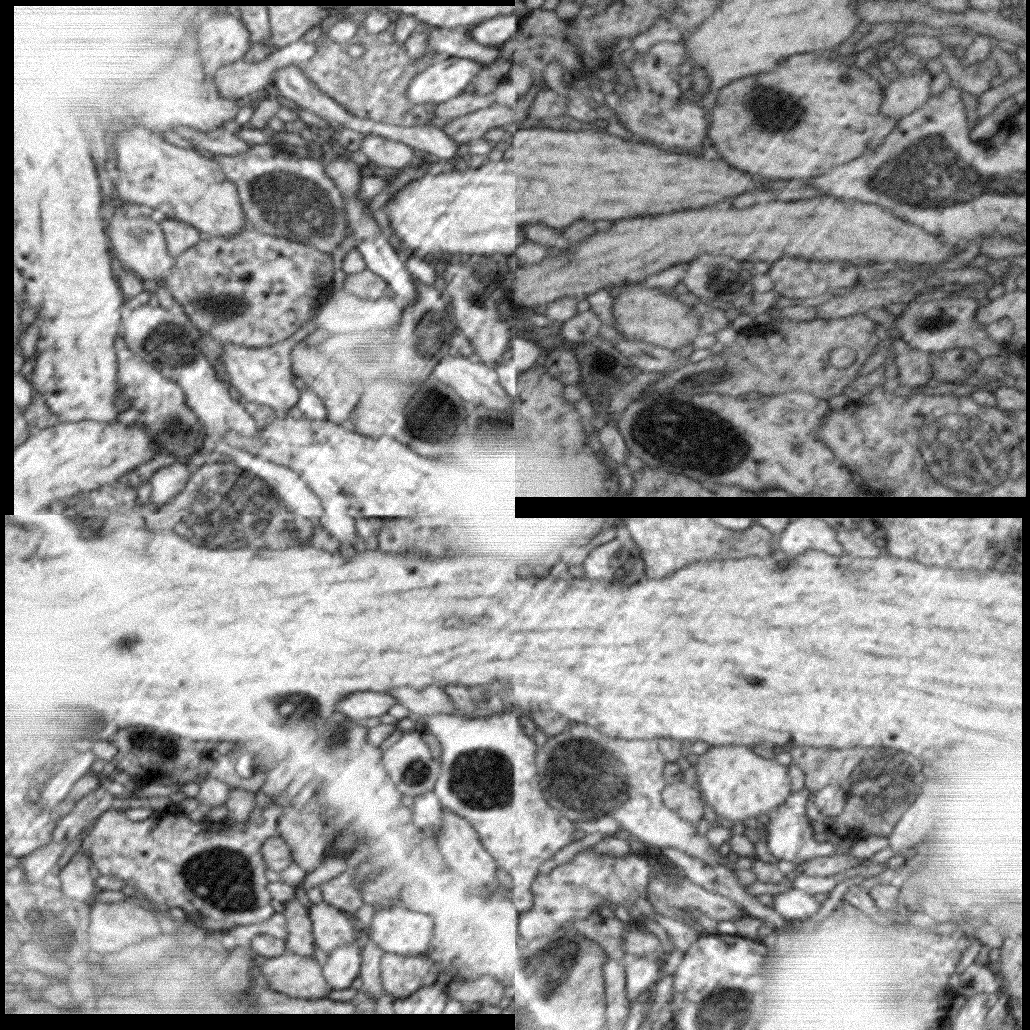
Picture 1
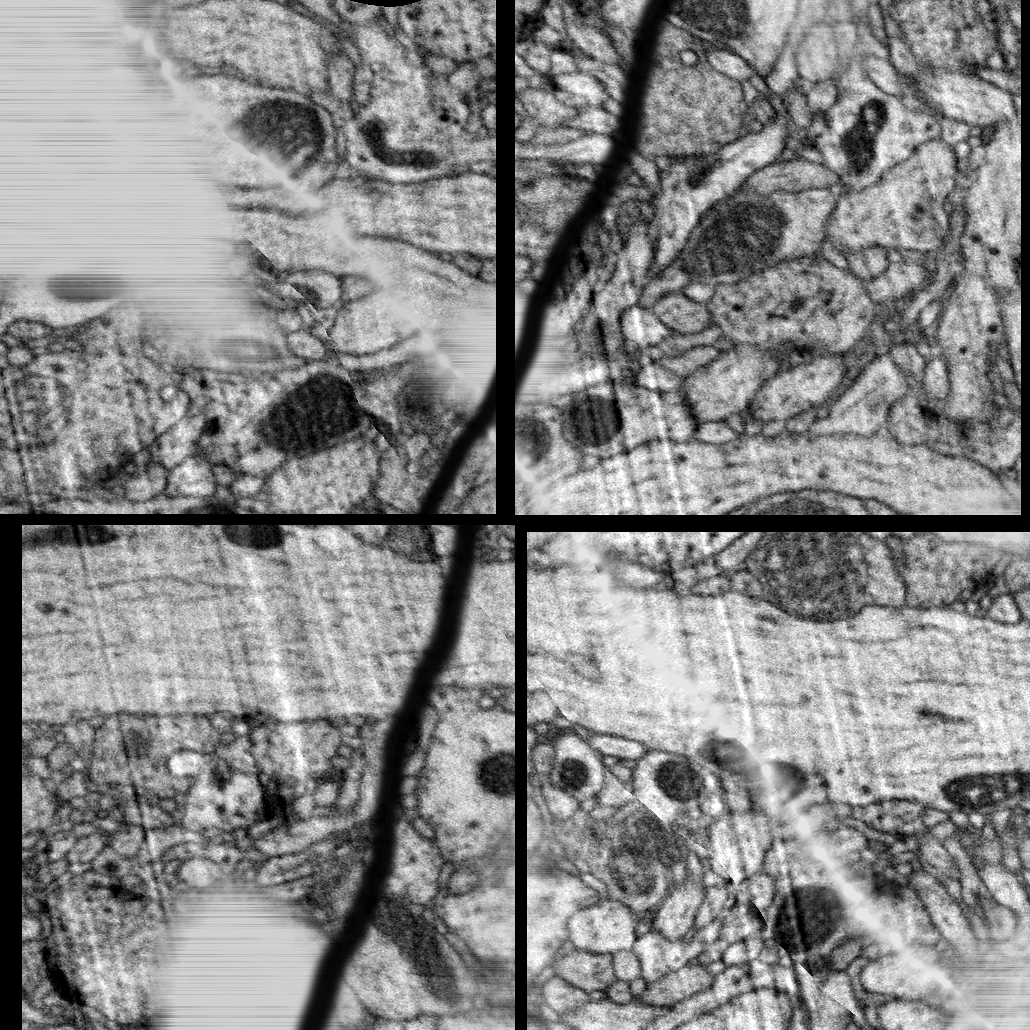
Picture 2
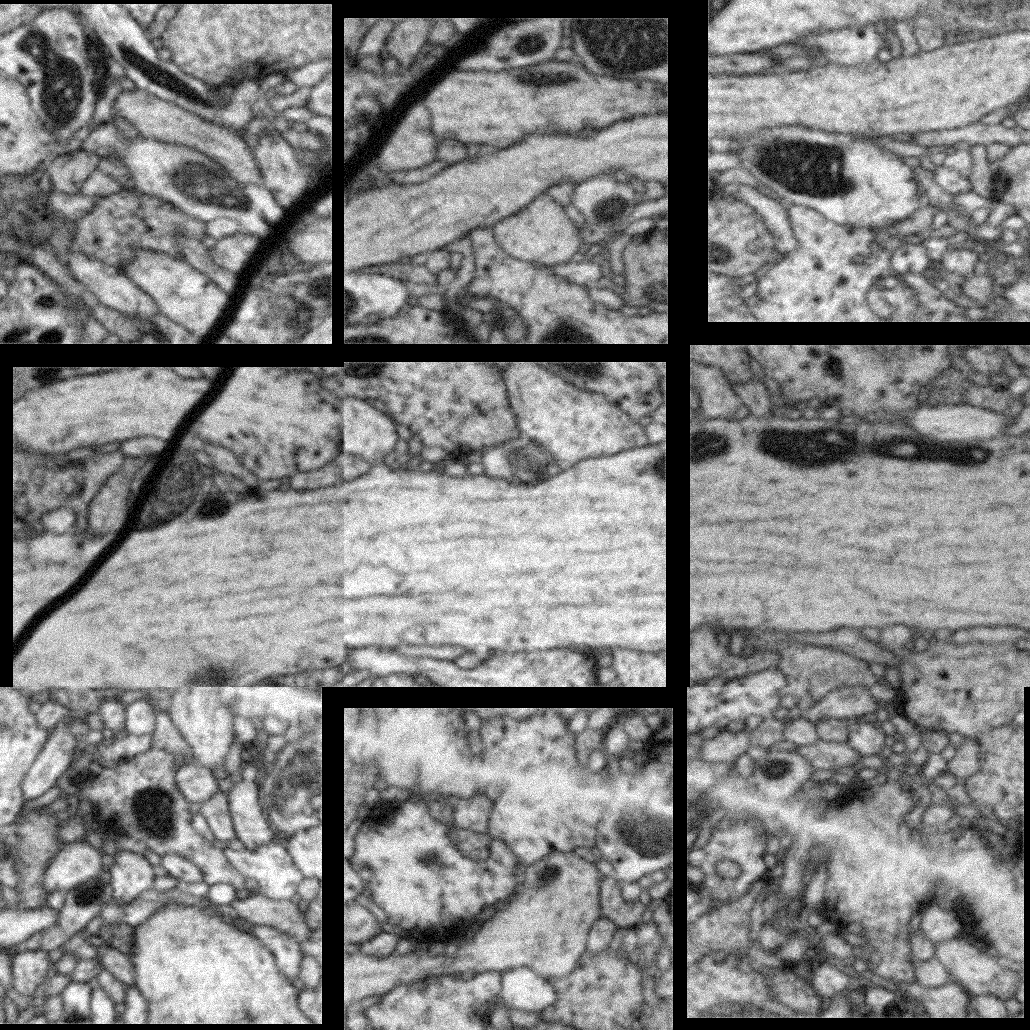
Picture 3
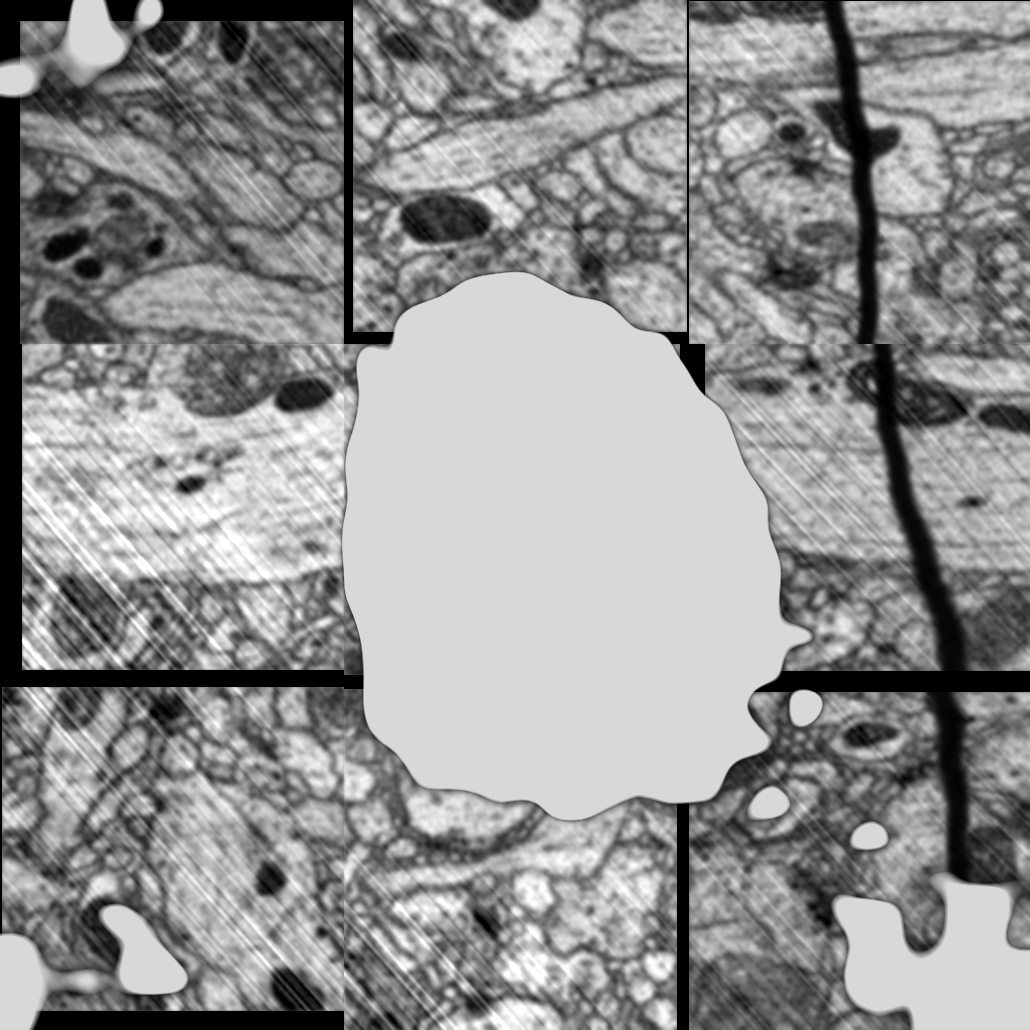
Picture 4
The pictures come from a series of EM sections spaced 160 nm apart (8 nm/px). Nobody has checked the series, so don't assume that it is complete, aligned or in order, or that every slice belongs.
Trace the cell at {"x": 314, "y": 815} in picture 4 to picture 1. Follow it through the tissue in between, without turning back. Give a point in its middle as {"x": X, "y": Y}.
{"x": 292, "y": 976}

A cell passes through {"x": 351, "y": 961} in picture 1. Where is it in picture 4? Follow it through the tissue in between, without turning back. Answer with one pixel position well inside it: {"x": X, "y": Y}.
{"x": 298, "y": 750}

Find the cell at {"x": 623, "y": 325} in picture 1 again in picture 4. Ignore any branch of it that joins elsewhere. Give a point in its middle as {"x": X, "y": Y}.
{"x": 670, "y": 145}

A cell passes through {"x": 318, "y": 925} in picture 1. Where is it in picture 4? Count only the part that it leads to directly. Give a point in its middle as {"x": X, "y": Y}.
{"x": 293, "y": 709}

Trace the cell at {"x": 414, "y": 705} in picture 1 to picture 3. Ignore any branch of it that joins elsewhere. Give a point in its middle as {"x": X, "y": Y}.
{"x": 512, "y": 682}

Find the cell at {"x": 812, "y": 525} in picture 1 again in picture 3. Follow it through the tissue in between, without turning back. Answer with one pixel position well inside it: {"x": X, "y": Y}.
{"x": 717, "y": 400}

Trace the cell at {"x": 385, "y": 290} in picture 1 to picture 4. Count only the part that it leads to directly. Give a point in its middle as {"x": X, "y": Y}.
{"x": 313, "y": 181}

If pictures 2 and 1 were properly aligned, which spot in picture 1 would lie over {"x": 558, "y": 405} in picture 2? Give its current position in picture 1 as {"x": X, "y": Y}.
{"x": 460, "y": 397}

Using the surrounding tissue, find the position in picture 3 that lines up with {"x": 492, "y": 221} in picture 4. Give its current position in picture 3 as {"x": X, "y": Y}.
{"x": 370, "y": 308}

